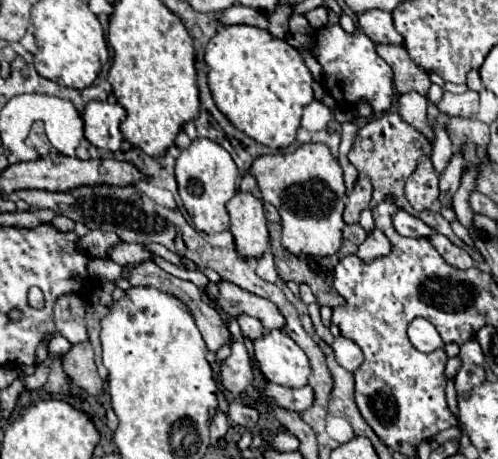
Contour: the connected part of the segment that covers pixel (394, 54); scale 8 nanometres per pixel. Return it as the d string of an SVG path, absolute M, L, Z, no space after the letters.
M378 45L376 51L392 67L392 71L394 71L394 87L396 87L398 93L412 93L412 91L416 91L416 93L426 97L426 93L430 89L430 79L424 73L424 69L420 69L410 59L410 55L406 53L404 47Z

